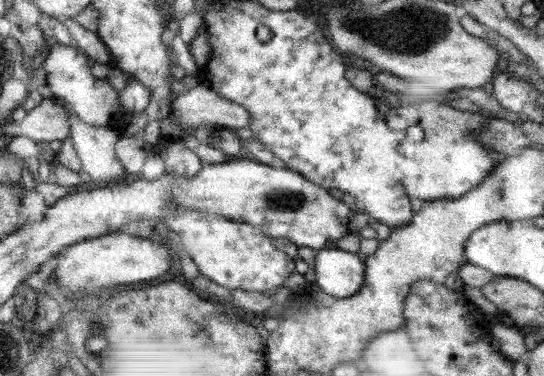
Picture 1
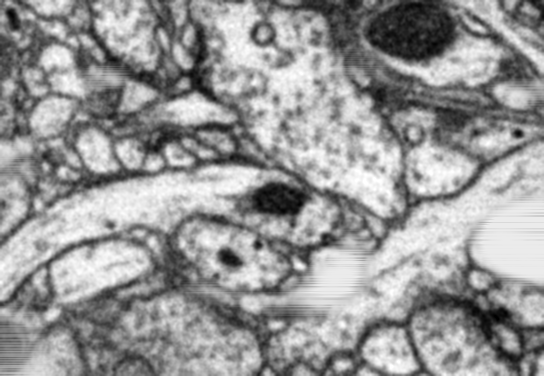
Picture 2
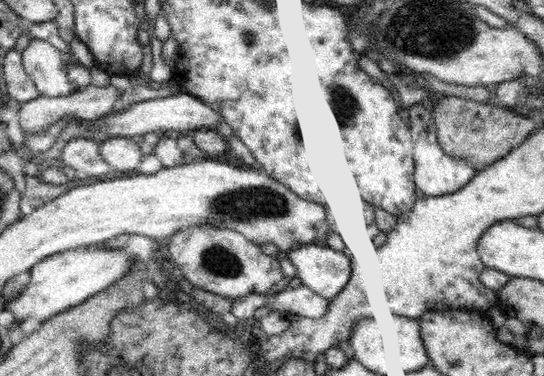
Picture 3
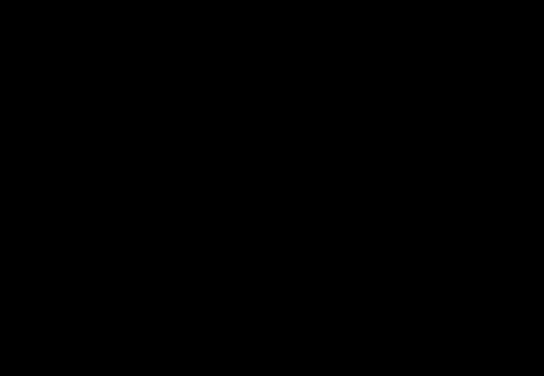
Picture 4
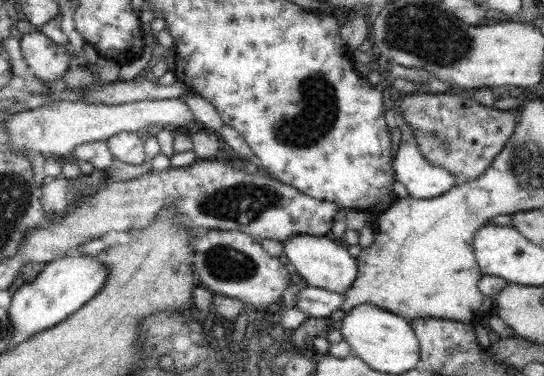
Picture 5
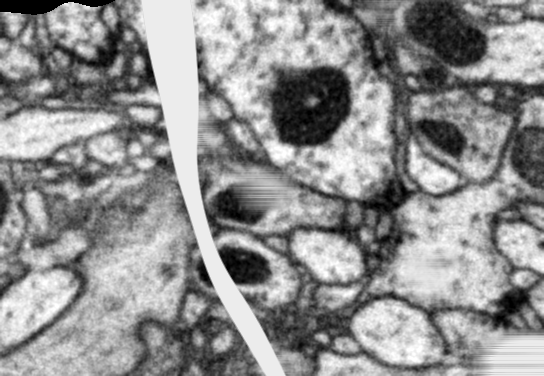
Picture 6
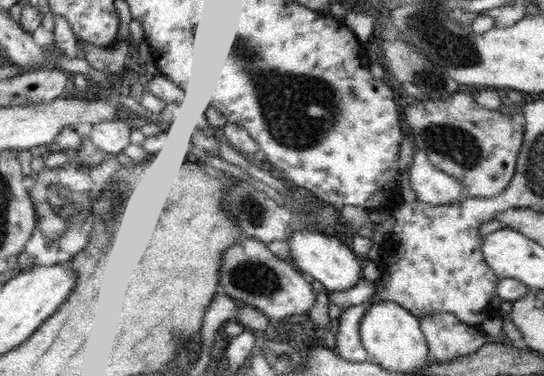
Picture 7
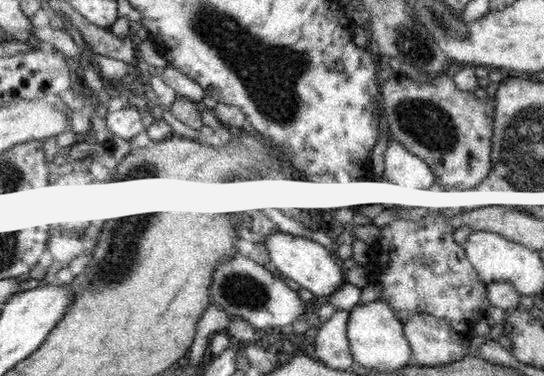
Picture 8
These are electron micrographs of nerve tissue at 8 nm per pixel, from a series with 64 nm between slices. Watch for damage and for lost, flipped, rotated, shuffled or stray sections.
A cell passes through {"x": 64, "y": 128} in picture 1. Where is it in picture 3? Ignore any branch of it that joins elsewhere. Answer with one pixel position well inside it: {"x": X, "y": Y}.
{"x": 91, "y": 103}

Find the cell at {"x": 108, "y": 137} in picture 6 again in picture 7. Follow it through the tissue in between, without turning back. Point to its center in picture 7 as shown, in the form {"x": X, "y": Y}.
{"x": 111, "y": 135}

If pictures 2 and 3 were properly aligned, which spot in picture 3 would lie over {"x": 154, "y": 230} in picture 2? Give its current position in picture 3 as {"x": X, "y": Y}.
{"x": 144, "y": 233}

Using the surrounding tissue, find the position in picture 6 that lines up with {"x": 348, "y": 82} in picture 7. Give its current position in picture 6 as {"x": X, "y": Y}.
{"x": 352, "y": 73}

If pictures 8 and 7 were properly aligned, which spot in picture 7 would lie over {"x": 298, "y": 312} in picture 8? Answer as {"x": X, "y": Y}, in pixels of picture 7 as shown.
{"x": 312, "y": 304}

